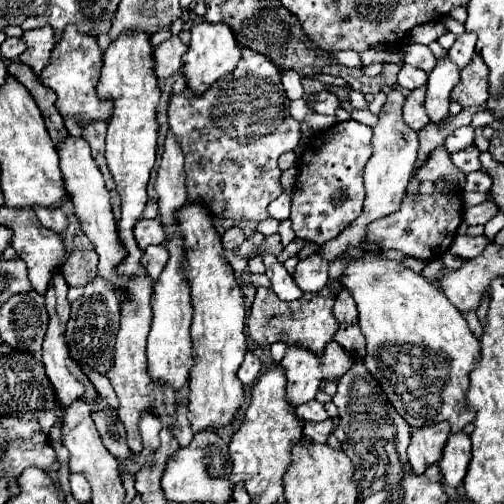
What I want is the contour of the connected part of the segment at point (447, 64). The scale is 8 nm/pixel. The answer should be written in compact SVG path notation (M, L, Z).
M450 58L436 62L436 68L428 74L428 94L426 94L426 114L430 122L438 124L448 118L450 92L460 82L460 68L454 66Z

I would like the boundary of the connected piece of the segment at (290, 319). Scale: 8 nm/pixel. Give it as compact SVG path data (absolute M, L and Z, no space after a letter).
M258 288L248 318L248 334L258 344L284 342L286 346L300 346L322 356L326 344L332 342L332 336L338 330L338 320L332 314L332 306L334 298L330 296L328 288L322 288L316 294L304 294L296 302L282 302L272 290Z

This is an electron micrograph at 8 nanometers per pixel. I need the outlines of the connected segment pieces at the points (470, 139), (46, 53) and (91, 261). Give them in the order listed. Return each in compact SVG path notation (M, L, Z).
M464 126L464 128L458 128L454 134L450 134L446 138L446 150L452 154L452 152L458 152L458 150L464 150L468 146L474 144L474 128L472 126Z
M44 26L44 28L36 28L36 30L28 30L24 32L24 40L28 44L26 54L20 54L18 60L28 64L36 74L40 74L46 64L50 62L52 50L54 50L54 30L52 26Z
M94 250L88 252L72 252L62 268L64 280L68 286L86 286L92 278L96 278L96 264L98 264L98 254Z

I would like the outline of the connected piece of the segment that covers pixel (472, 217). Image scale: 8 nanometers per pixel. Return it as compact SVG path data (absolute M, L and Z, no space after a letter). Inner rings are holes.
M484 201L476 206L465 208L463 219L468 226L485 225L497 214L498 210L494 201Z

